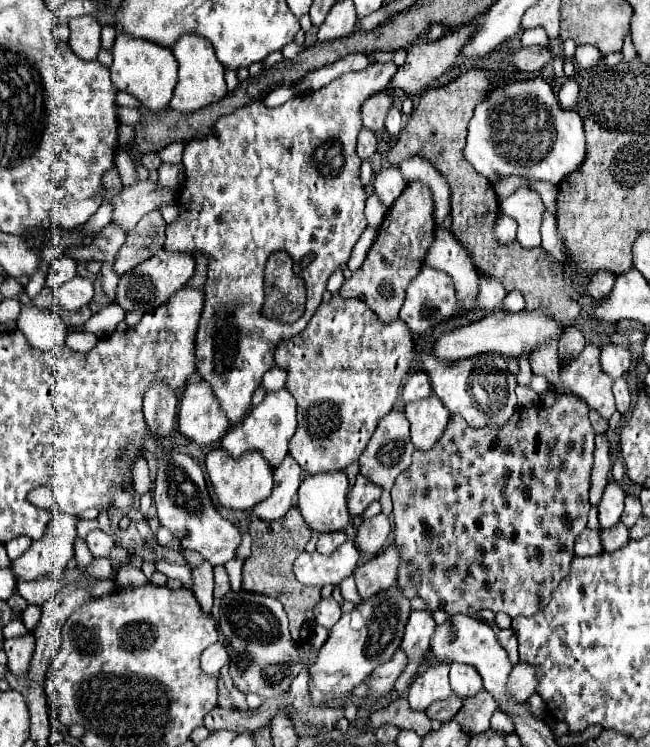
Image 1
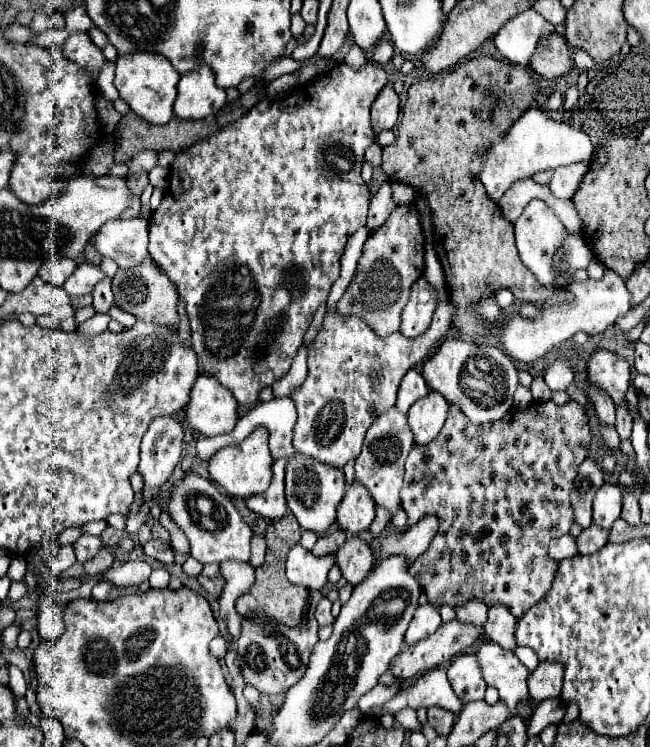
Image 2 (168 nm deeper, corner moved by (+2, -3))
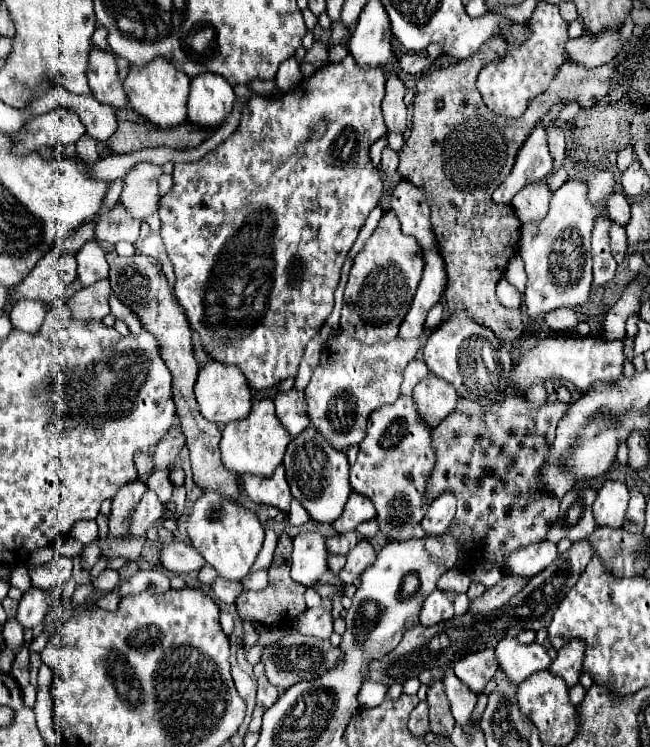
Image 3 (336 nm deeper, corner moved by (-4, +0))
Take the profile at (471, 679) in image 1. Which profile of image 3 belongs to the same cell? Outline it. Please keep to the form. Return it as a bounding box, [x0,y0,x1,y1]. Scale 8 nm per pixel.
[454,649,498,695]

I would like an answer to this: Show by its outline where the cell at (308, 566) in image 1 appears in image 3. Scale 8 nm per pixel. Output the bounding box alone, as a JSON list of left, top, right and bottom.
[292,531,328,587]

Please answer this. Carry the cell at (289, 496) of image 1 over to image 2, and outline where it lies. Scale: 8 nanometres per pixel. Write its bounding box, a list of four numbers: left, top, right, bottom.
[246,458,288,520]

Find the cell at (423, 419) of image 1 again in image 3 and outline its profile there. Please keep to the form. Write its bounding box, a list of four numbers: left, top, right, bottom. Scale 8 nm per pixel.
[412,375,458,429]

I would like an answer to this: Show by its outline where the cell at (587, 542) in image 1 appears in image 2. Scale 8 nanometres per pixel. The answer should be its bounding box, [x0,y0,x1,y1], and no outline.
[548,534,576,562]

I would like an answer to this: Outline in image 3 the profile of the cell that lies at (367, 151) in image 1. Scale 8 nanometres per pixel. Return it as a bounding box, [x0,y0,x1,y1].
[380,147,398,175]

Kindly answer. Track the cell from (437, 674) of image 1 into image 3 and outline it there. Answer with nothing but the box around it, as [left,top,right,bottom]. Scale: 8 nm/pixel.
[442,669,478,731]

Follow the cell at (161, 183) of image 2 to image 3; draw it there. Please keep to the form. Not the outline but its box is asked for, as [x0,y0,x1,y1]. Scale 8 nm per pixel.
[120,163,162,221]

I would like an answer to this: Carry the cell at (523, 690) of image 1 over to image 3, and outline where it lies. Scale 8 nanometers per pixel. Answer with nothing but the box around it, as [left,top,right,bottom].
[548,641,584,687]

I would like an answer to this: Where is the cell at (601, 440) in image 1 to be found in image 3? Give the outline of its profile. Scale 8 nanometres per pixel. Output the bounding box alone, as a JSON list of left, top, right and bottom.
[546,485,596,543]

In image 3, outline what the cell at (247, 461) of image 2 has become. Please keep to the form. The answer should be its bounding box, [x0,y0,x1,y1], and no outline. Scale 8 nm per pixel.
[220,399,290,475]

